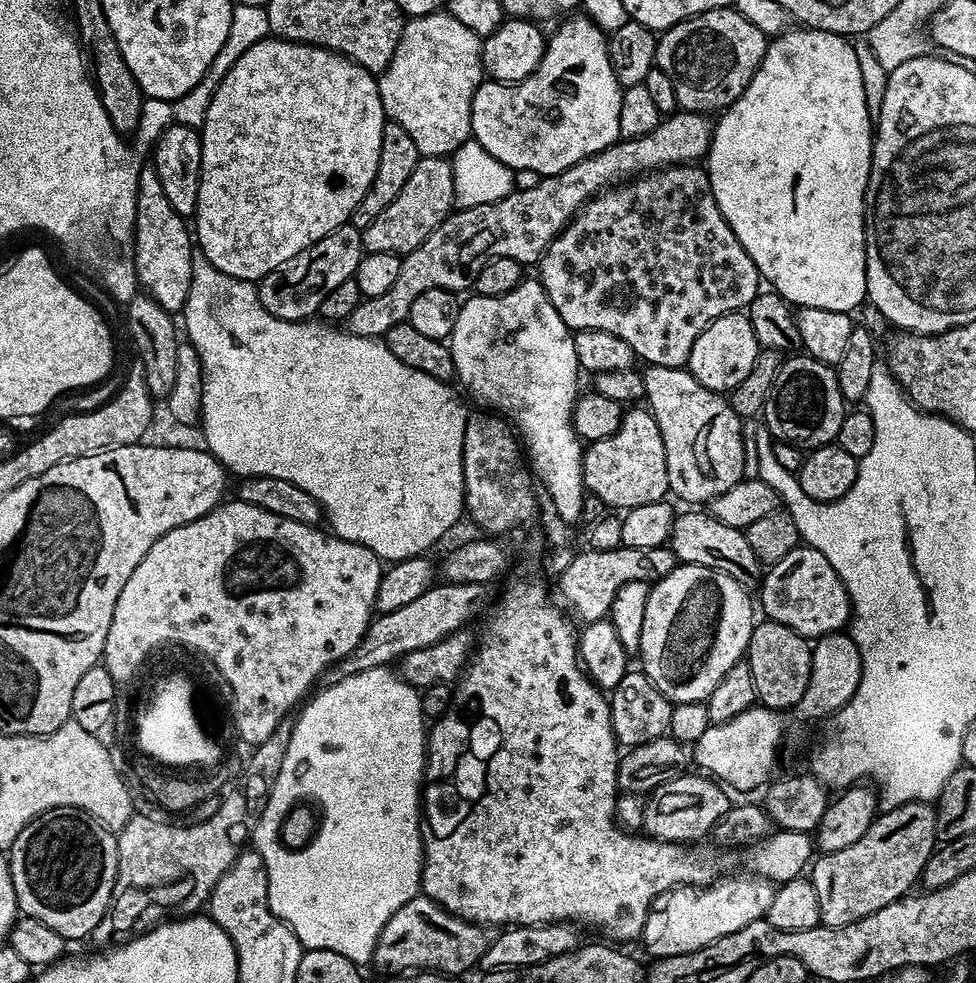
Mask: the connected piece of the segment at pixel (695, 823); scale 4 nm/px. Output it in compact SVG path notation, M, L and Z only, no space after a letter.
M681 774L647 793L644 802L643 831L653 840L665 840L671 844L691 845L711 833L719 820L728 813L729 793L715 779L704 774Z

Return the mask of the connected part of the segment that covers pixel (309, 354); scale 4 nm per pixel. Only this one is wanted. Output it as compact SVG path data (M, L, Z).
M196 250L192 254L192 285L190 286L190 294L188 300L184 303L182 309L182 317L184 316L184 324L188 327L188 340L196 347L196 352L187 342L181 342L178 346L178 370L174 377L174 390L170 390L170 394L166 397L168 404L168 412L180 424L192 424L200 416L200 404L204 407L204 440L207 451L211 452L229 473L235 474L237 477L243 478L246 476L269 476L270 478L286 478L286 482L294 482L294 486L299 486L301 490L306 490L306 494L318 498L320 510L323 519L328 520L327 527L331 529L335 535L342 537L350 542L358 542L362 546L366 546L370 550L374 550L374 554L380 557L384 562L395 562L405 560L406 558L414 558L415 556L423 556L432 548L456 523L460 520L460 515L465 515L466 509L464 506L464 431L466 430L466 422L468 416L464 408L460 405L458 397L452 393L452 384L439 380L438 378L430 378L430 374L426 374L422 370L414 370L410 366L406 366L402 362L398 362L398 358L394 358L394 354L390 354L390 350L379 339L370 336L355 336L352 332L341 330L339 327L329 326L327 323L319 322L320 324L312 324L316 322L305 322L302 320L283 320L282 318L274 318L274 314L270 314L270 310L266 310L266 306L262 306L260 301L259 287L251 280L239 280L233 276L222 274L209 262L204 256L204 253Z

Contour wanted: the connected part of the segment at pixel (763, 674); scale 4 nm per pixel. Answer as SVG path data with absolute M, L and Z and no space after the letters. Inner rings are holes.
M767 618L761 621L761 624L759 621L752 629L746 653L750 675L754 677L757 701L766 708L795 709L814 674L811 670L813 645L805 637L790 630L790 626L782 626Z

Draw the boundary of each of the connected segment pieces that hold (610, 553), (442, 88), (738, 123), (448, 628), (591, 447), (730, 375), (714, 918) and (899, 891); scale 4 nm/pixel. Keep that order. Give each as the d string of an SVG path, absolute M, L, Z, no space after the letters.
M621 546L614 550L588 548L583 551L575 553L573 560L555 581L556 592L561 600L559 603L577 621L580 619L580 622L605 619L611 613L614 594L618 594L618 590L622 590L626 582L661 580L666 574L670 574L670 570L674 570L678 563L676 555L668 546L646 546L642 550Z
M447 10L413 16L405 23L402 38L398 38L398 50L394 50L394 58L386 70L379 73L378 83L385 117L414 138L414 146L418 146L421 156L451 157L458 146L470 139L472 99L486 76L480 57L481 43L481 37L476 36L474 30L462 26Z
M796 26L791 30L785 30L775 37L769 43L766 54L762 58L762 62L758 66L758 70L754 74L754 78L746 86L746 90L738 97L729 108L723 109L722 115L715 121L712 129L712 145L708 148L706 157L706 171L708 173L708 181L712 187L714 194L714 202L718 206L718 210L726 218L726 222L730 226L730 230L734 230L734 234L738 238L738 242L742 242L742 246L746 250L746 254L750 254L750 258L754 262L754 266L760 271L761 277L765 281L768 280L771 287L776 293L787 300L793 306L809 308L810 306L818 306L822 310L838 310L849 314L855 313L855 308L859 309L865 303L868 291L866 290L866 254L864 253L864 195L866 194L866 186L870 178L870 166L872 165L872 142L874 139L874 120L868 115L868 107L866 106L866 90L862 90L862 70L858 70L858 54L855 47L845 37L839 36L837 32L823 32L817 28L806 28Z
M447 582L439 584L432 585L426 593L414 598L413 602L408 602L401 609L377 615L368 625L366 634L351 654L340 659L323 673L320 679L321 685L323 687L336 685L346 677L361 673L362 670L391 665L406 653L424 649L449 636L450 633L459 631L476 614L489 607L488 591L490 590L485 584Z
M629 407L614 434L591 441L582 453L585 489L600 498L609 509L646 506L646 502L658 502L669 495L662 432L647 407Z
M743 311L727 312L718 317L694 342L686 368L702 386L716 393L728 394L754 370L754 358L758 358L761 346L754 338L754 326L750 326Z
M743 875L720 878L707 886L677 886L667 893L644 923L642 945L649 957L690 954L718 938L726 938L726 934L734 934L734 930L742 930L742 926L750 926L750 922L765 919L776 888L762 876Z
M915 800L881 811L872 821L870 830L866 830L866 834L862 834L862 838L858 838L854 846L817 855L810 865L810 879L814 890L818 890L821 924L841 928L882 910L882 906L900 899L901 896L909 895L913 891L912 883L915 880L917 883L923 877L926 862L932 857L937 844L936 809L931 803Z

